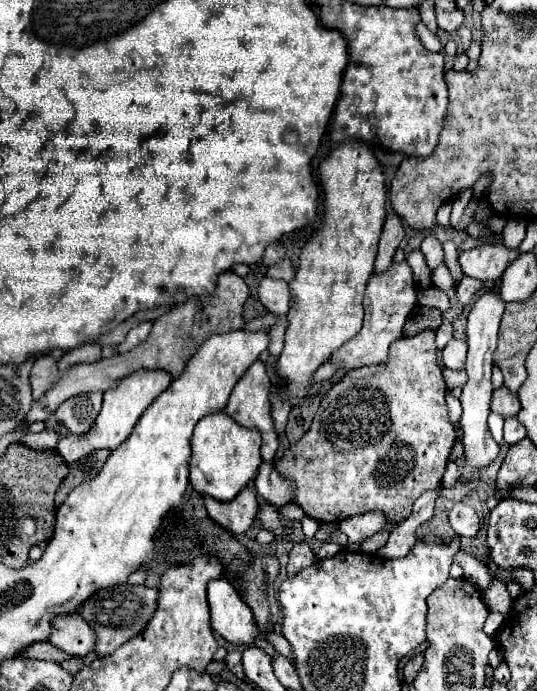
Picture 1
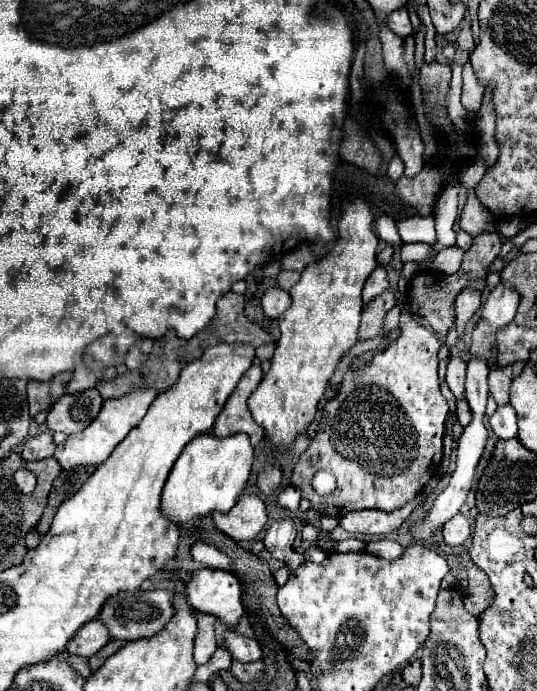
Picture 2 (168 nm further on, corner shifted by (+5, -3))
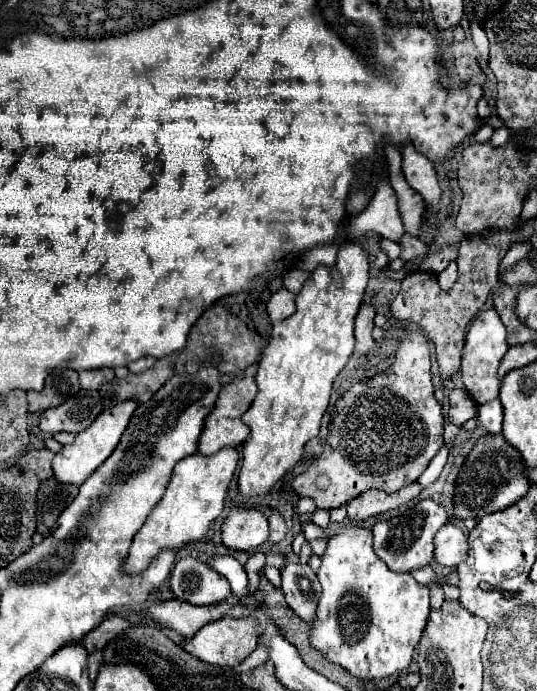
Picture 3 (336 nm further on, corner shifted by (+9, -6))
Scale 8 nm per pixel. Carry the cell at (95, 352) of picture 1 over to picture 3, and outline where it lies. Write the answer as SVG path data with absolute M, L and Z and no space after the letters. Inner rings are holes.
M98 368L98 370L84 370L80 372L80 384L86 390L98 390L106 380L112 378L112 370Z

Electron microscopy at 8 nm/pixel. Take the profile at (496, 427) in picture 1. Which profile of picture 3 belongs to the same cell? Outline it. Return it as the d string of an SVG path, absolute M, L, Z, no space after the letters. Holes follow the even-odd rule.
M486 310L480 312L474 322L468 328L464 350L462 350L462 382L464 388L470 392L470 396L478 402L484 404L488 400L498 398L498 388L500 388L500 378L498 378L498 366L502 356L508 352L508 342L506 342L506 328L500 322L496 310Z

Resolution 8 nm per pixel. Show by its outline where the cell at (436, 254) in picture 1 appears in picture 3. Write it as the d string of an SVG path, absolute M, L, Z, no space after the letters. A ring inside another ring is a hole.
M450 262L450 264L438 274L438 284L440 284L442 290L448 292L448 290L452 290L456 278L458 278L458 274L456 274L456 262Z

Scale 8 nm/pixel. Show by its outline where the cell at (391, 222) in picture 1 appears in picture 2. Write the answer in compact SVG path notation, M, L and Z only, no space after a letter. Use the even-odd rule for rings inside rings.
M376 265L376 269L370 273L370 277L366 279L366 285L364 285L364 303L372 301L376 295L380 295L384 289L388 287L388 273L382 265Z

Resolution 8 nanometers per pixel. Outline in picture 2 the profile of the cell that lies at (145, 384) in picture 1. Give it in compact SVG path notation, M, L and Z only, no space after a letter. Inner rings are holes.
M138 387L138 391L130 391L130 395L124 395L122 399L106 399L102 405L102 411L98 413L98 417L82 431L76 435L70 435L62 445L56 447L54 457L60 463L62 469L72 469L72 467L80 467L80 465L100 465L104 463L110 453L118 447L118 443L142 421L142 417L146 415L148 407L152 405L152 401L158 397L158 391L154 387Z

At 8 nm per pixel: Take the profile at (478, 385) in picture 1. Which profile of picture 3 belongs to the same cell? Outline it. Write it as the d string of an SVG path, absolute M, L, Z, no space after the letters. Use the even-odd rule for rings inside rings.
M420 500L412 510L374 524L374 552L386 562L392 572L412 572L422 566L428 566L434 558L434 534L440 526L446 524L446 520L446 508L442 508L434 500Z

